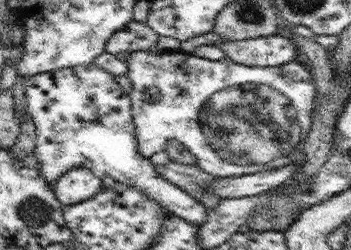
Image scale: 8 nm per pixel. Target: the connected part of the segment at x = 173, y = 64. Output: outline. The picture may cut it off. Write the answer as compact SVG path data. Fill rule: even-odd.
M165 50L163 52L159 52L159 53L154 53L151 51L135 51L129 54L129 56L127 56L126 58L126 62L125 64L127 64L128 66L128 71L127 71L127 76L130 78L131 84L132 84L132 89L129 92L129 98L131 100L131 104L132 104L132 117L133 117L133 122L134 122L134 126L135 126L135 136L137 138L137 144L138 144L138 148L139 148L139 152L140 152L140 156L143 156L144 158L150 159L150 157L155 154L158 153L159 151L165 151L167 148L167 143L169 142L169 139L177 139L177 142L183 144L183 146L187 147L187 149L189 149L189 151L191 151L191 153L193 153L193 157L196 159L197 162L197 166L199 166L201 168L201 170L203 170L204 172L207 172L210 176L213 177L223 177L223 178L227 178L227 177L231 177L231 176L243 176L243 175L251 175L251 174L255 174L257 172L262 172L265 171L267 169L275 169L275 168L282 168L285 167L286 165L289 165L290 162L294 162L297 158L298 154L301 154L301 150L303 150L305 141L307 141L307 134L309 134L310 130L311 130L311 122L313 121L313 117L314 117L314 112L315 112L315 103L316 103L316 98L317 98L317 86L315 86L315 82L313 82L313 77L312 74L310 73L309 70L307 70L307 68L303 67L303 65L297 63L296 61L291 61L288 63L285 63L283 65L279 65L279 66L272 66L272 67L250 67L249 65L245 65L245 64L237 64L237 62L235 62L233 59L230 59L229 57L224 57L221 60L209 60L207 58L202 58L202 57L197 57L195 55L193 55L193 53L189 53L189 52L183 52L181 50ZM151 86L155 86L155 88L159 89L159 96L161 96L160 98L157 98L157 100L155 100L155 102L146 102L143 99L143 92L145 92L145 90L147 90L147 88L151 88Z

